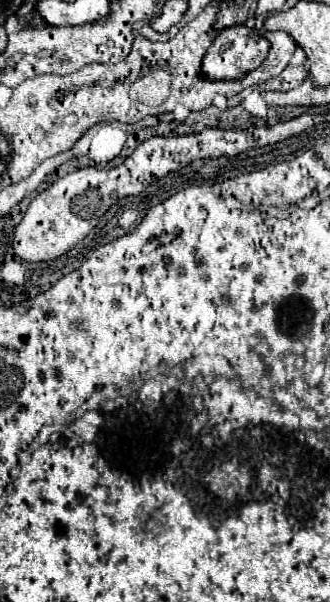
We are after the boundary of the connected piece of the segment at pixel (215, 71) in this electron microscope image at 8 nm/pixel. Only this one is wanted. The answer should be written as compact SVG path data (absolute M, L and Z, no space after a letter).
M245 24L221 30L203 56L199 78L203 78L203 80L237 80L237 78L243 78L247 72L261 66L269 48L268 40L262 36L257 36L257 32Z

